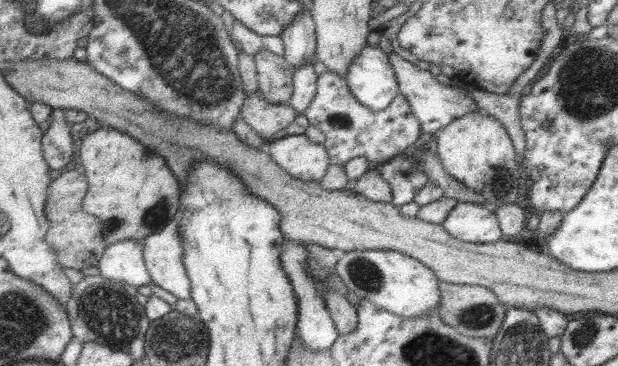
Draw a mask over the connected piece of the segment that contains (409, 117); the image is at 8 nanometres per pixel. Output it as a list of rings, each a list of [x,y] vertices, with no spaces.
[[[325,71],[317,76],[315,83],[314,96],[302,115],[324,134],[322,145],[328,153],[329,164],[343,165],[355,156],[364,156],[370,162],[381,164],[397,154],[416,148],[416,142],[422,135],[421,128],[402,94],[397,93],[386,108],[375,111],[360,104],[350,94],[345,77]]]

